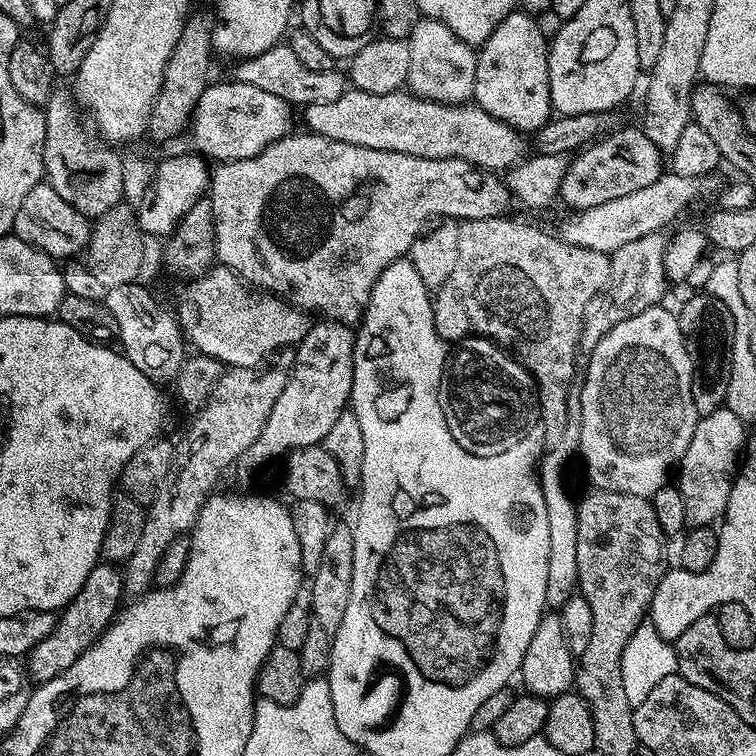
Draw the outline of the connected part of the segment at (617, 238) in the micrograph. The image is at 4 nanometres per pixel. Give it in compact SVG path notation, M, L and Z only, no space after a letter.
M665 171L657 180L650 182L650 186L634 190L634 194L622 194L622 198L614 198L602 206L572 214L558 229L558 235L568 244L611 254L630 242L638 242L638 238L663 233L667 224L674 223L703 194L704 183L703 176L679 176L677 172Z

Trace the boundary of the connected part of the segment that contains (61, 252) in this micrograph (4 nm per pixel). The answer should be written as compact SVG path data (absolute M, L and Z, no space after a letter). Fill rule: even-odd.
M41 182L26 194L26 199L22 202L22 207L12 223L12 232L22 242L42 250L47 256L52 257L57 262L67 261L85 251L89 240L94 235L93 225L88 217L78 214L70 202L65 202L58 193L52 189L46 182ZM68 256L68 257L67 257Z

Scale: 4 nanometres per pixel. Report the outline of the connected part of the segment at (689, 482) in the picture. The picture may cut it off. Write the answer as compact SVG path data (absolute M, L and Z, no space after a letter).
M728 407L703 413L697 419L694 438L690 438L690 446L686 446L686 454L678 465L678 487L686 506L686 525L707 528L721 519L746 448L744 427L745 421Z

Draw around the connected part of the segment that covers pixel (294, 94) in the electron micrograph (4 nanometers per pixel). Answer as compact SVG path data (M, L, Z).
M279 44L260 55L241 61L237 79L273 96L273 99L298 104L300 108L334 102L347 91L347 73L339 68L330 71L309 70L299 61L297 54L288 44Z

